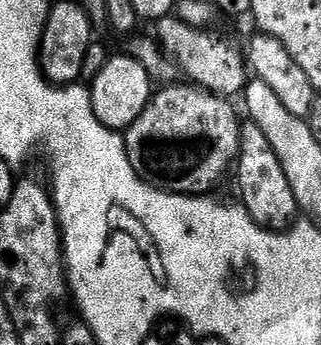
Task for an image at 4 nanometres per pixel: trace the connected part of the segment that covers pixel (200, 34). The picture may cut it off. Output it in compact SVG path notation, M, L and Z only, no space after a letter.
M176 16L162 18L156 23L156 41L160 42L162 50L177 64L177 69L185 74L190 83L196 84L203 90L210 90L212 94L218 94L220 98L230 100L244 95L246 86L251 81L251 71L247 65L247 58L241 54L225 38L217 34L209 34L208 29L198 28L187 24Z

